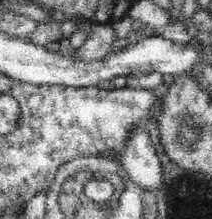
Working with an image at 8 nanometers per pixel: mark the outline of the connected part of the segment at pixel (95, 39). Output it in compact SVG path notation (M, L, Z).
M88 24L85 29L88 38L83 47L73 53L73 58L83 61L102 60L106 58L111 46L117 42L112 24Z

